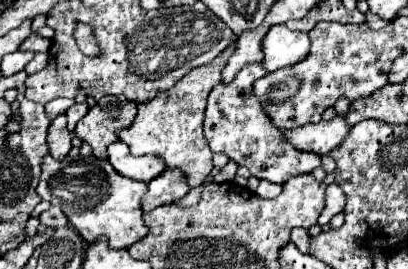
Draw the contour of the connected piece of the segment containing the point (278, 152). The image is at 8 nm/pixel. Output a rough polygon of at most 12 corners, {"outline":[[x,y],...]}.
{"outline":[[246,64],[208,96],[204,134],[252,176],[274,184],[320,166],[276,128]]}

